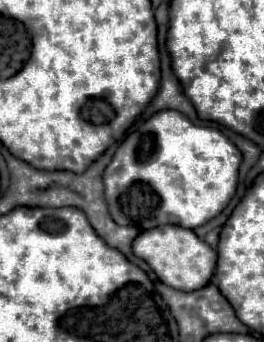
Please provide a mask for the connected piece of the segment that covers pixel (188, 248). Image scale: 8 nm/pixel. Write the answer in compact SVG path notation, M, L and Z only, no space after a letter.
M157 226L155 230L141 232L133 242L133 252L153 268L163 284L183 292L193 292L207 286L217 264L217 252L207 242L197 238L193 230L181 226Z

